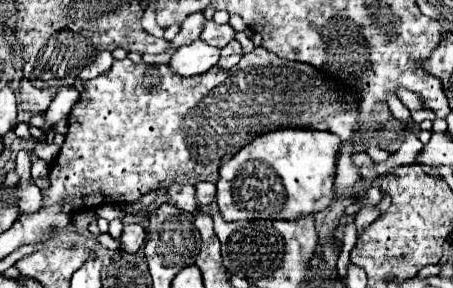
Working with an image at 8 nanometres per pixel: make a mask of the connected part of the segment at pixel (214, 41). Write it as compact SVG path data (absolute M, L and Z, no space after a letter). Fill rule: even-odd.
M206 21L206 27L200 35L200 39L210 43L212 47L226 47L234 37L236 37L236 33L230 25L218 25L214 21Z

